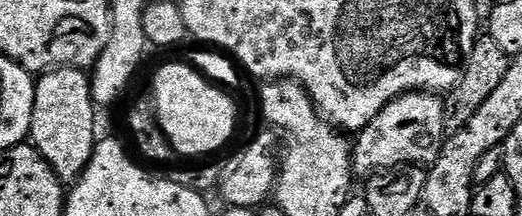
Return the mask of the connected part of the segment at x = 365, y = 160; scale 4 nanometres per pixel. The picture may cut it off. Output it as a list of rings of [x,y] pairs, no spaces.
[[[418,91],[396,97],[367,127],[356,134],[353,150],[353,168],[358,174],[372,175],[387,169],[400,169],[407,165],[428,167],[439,155],[447,136],[445,111],[447,105],[436,93]]]

